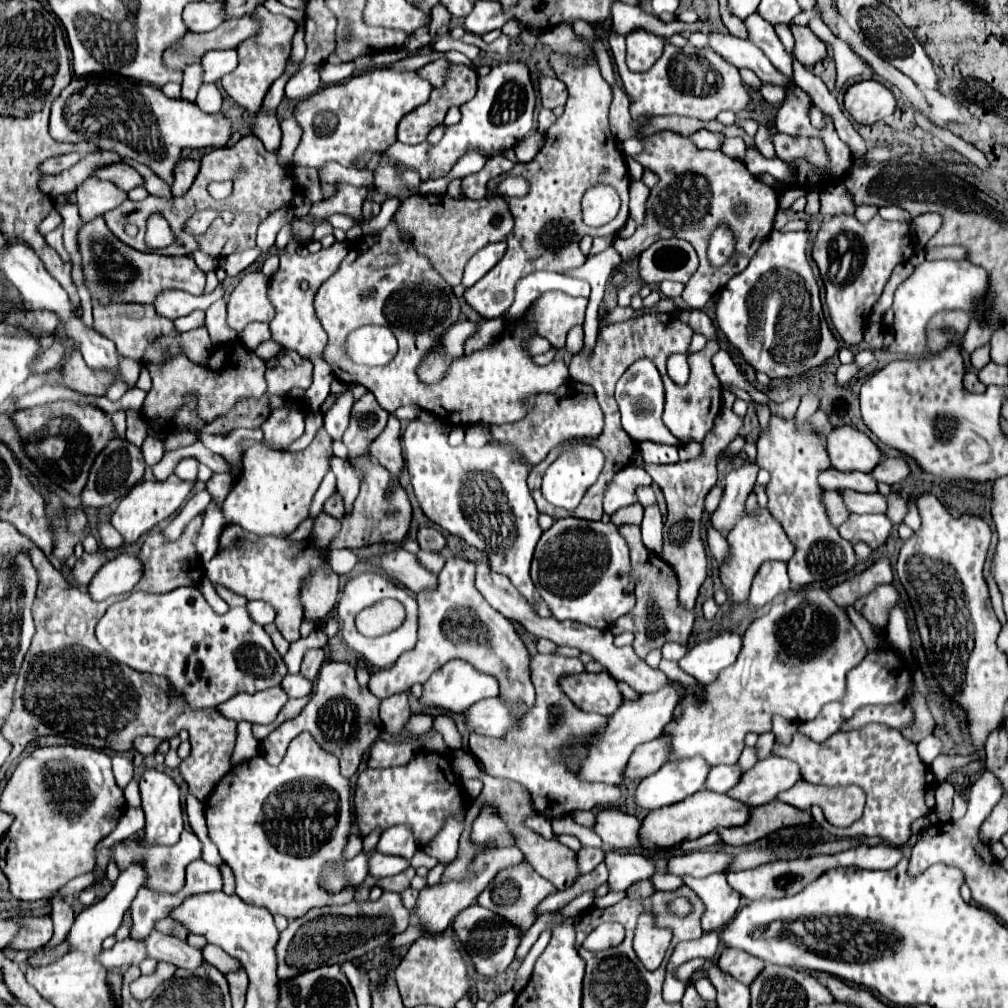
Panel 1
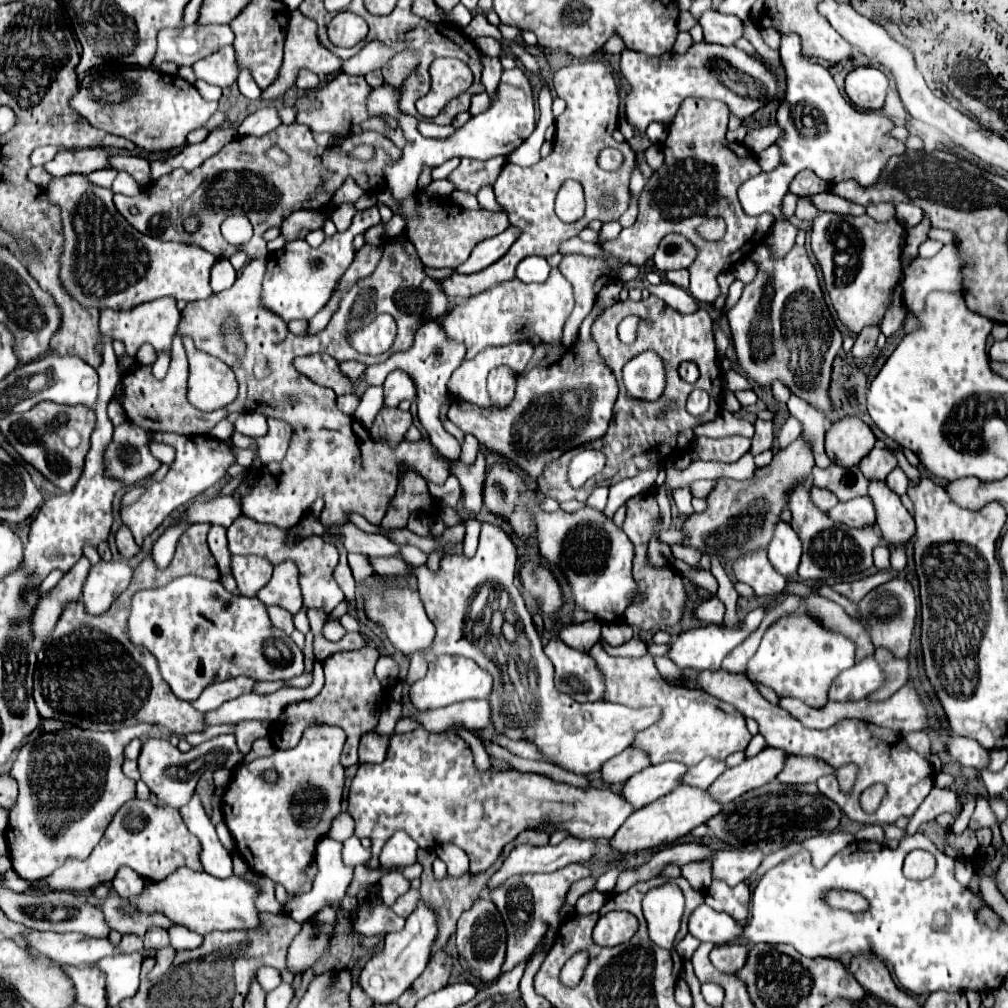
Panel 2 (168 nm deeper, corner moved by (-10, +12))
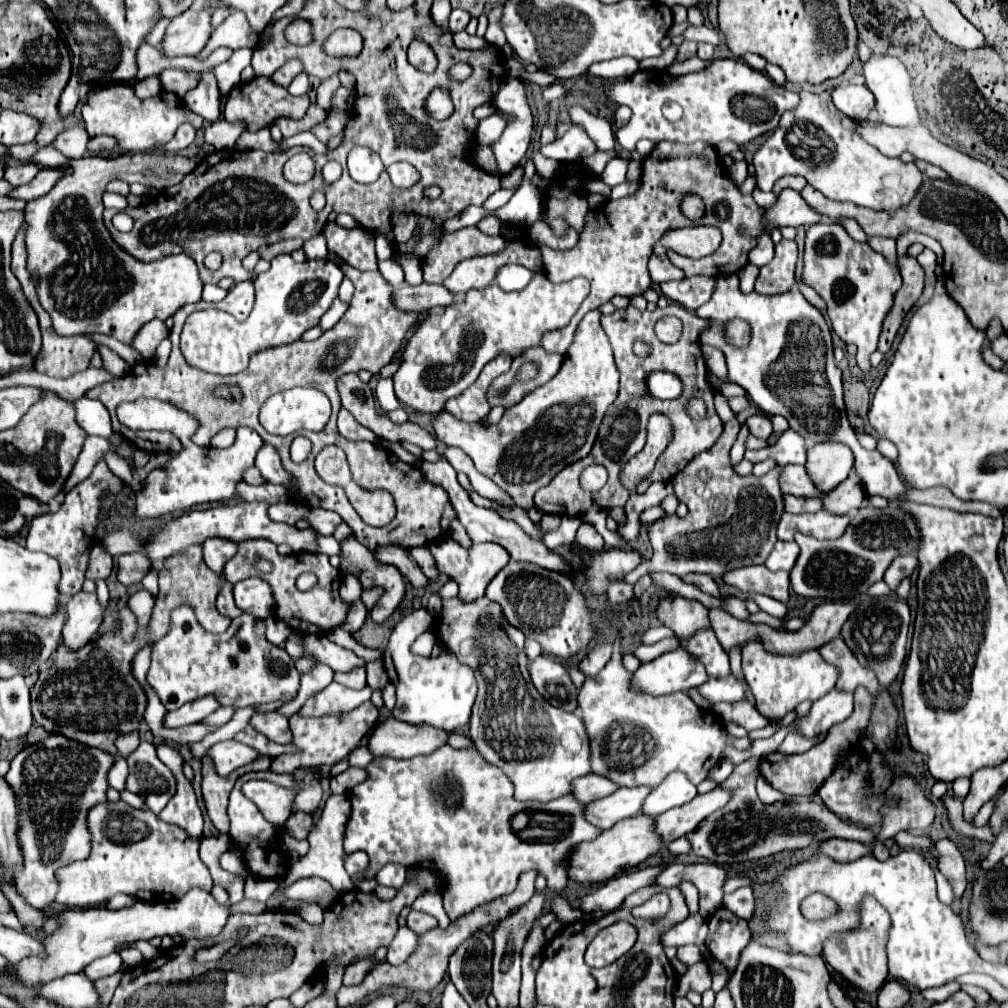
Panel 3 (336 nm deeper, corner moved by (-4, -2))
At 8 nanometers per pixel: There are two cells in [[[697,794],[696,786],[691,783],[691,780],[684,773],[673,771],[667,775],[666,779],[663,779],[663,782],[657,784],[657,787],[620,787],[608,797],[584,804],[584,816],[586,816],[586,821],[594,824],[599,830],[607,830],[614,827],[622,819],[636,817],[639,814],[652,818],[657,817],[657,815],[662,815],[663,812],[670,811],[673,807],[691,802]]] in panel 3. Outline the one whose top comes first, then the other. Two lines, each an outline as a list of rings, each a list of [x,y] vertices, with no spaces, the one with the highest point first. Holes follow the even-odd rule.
[[[673,771],[663,782],[652,788],[642,805],[640,814],[647,817],[657,817],[663,812],[670,811],[692,801],[698,794],[696,786],[691,783],[684,773]]]
[[[647,786],[617,788],[617,791],[608,797],[584,804],[586,821],[594,824],[599,830],[611,829],[622,819],[639,815],[651,790],[652,788]]]

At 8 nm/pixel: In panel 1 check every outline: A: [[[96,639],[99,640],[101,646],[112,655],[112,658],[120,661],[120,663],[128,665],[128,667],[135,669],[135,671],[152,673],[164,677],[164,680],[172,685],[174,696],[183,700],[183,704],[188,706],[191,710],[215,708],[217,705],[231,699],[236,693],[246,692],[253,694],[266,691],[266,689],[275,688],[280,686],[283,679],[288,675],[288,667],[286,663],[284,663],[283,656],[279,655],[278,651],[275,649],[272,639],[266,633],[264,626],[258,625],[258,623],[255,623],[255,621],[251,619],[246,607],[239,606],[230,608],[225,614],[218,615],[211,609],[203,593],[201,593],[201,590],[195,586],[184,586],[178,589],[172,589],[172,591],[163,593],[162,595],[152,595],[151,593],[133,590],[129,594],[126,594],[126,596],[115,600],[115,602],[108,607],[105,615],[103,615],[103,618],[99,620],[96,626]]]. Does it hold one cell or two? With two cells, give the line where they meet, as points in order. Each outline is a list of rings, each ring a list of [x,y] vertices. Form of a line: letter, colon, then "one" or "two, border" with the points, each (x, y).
A: one

